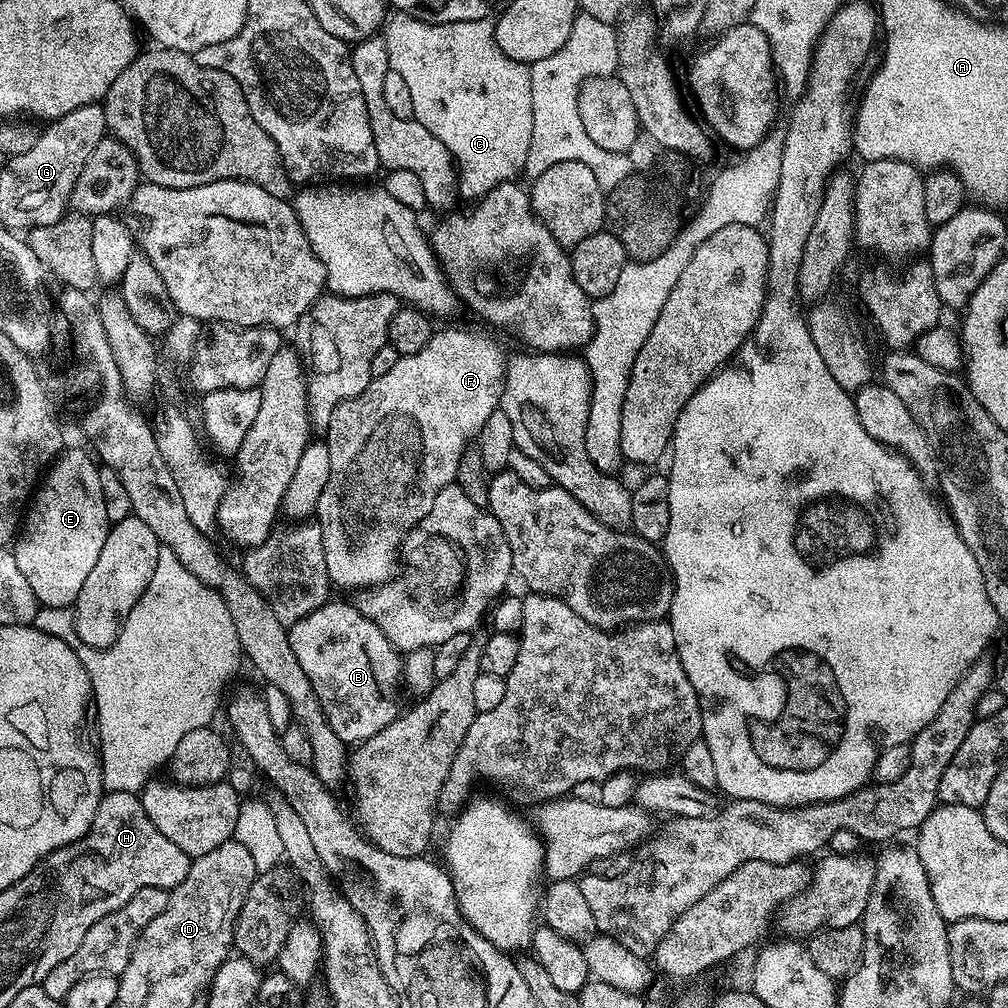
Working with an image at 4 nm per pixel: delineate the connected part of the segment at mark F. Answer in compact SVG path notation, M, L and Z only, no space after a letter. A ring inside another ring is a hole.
M444 328L433 331L430 342L418 350L418 354L401 356L398 362L387 374L373 376L372 381L366 386L362 394L350 398L346 402L339 404L330 414L326 441L330 452L330 478L322 490L321 498L316 503L315 515L318 517L318 523L322 530L322 546L326 550L326 570L328 579L333 585L340 588L366 588L372 590L377 586L383 586L397 575L396 560L401 559L404 540L410 533L416 529L430 514L434 506L434 500L445 486L453 483L458 474L459 463L464 453L469 451L468 444L479 437L487 419L499 409L500 395L504 393L504 378L508 375L508 360L504 352L500 349L500 344L488 332L479 332L476 328Z

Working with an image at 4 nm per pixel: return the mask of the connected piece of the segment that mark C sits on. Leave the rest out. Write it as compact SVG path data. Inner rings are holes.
M393 11L383 25L382 35L392 63L391 71L402 74L410 90L414 106L412 119L426 126L426 130L450 150L456 161L459 199L475 202L494 186L515 181L526 166L530 134L534 130L534 106L530 102L531 70L529 65L507 57L499 49L493 21L427 24L405 12Z

